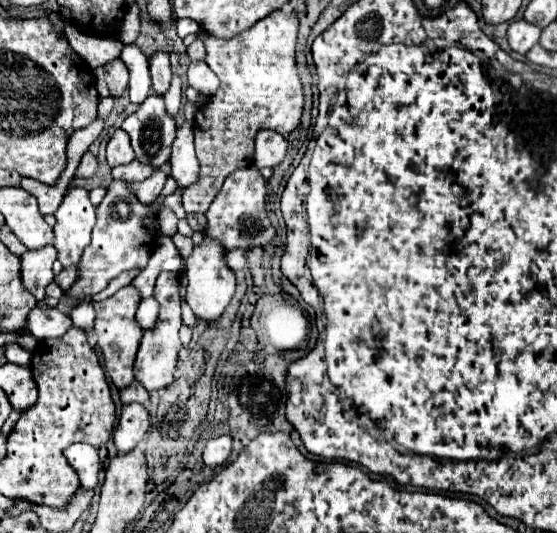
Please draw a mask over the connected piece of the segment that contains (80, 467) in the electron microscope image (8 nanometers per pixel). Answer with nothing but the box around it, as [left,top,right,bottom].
[66,444,98,490]

